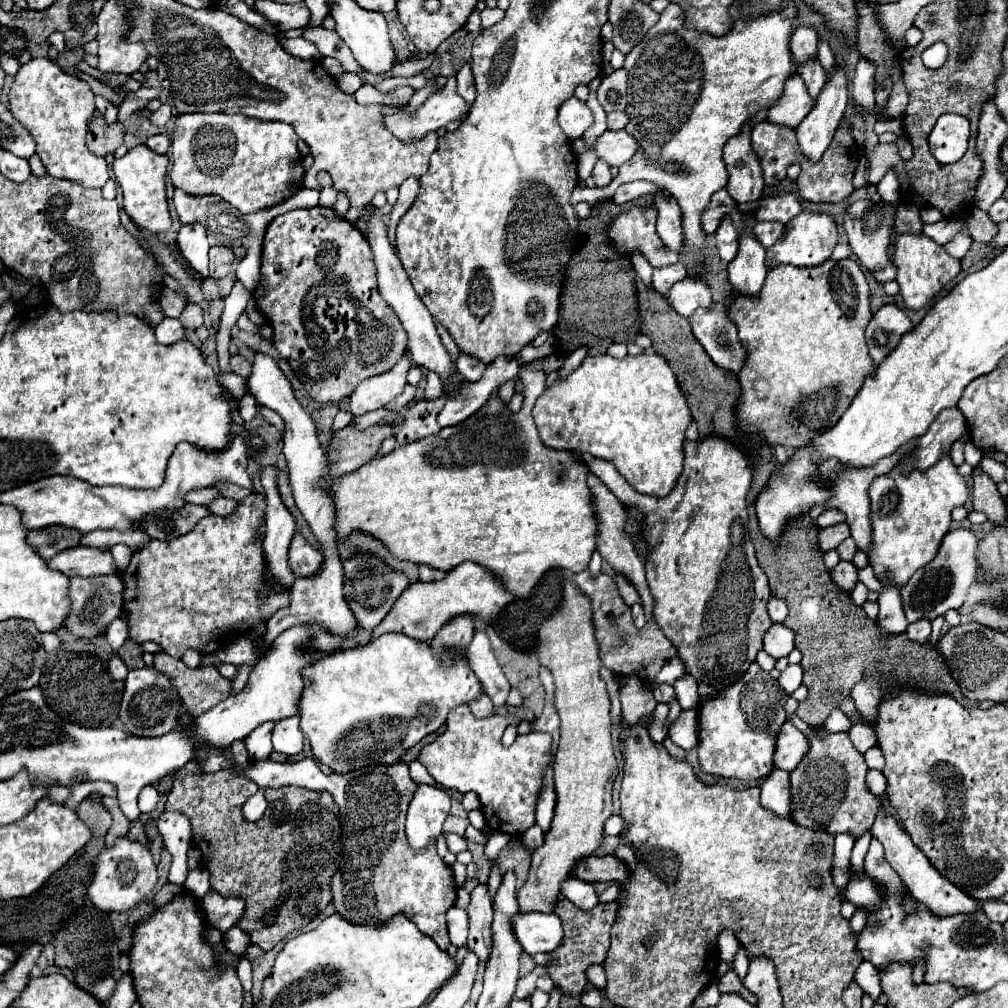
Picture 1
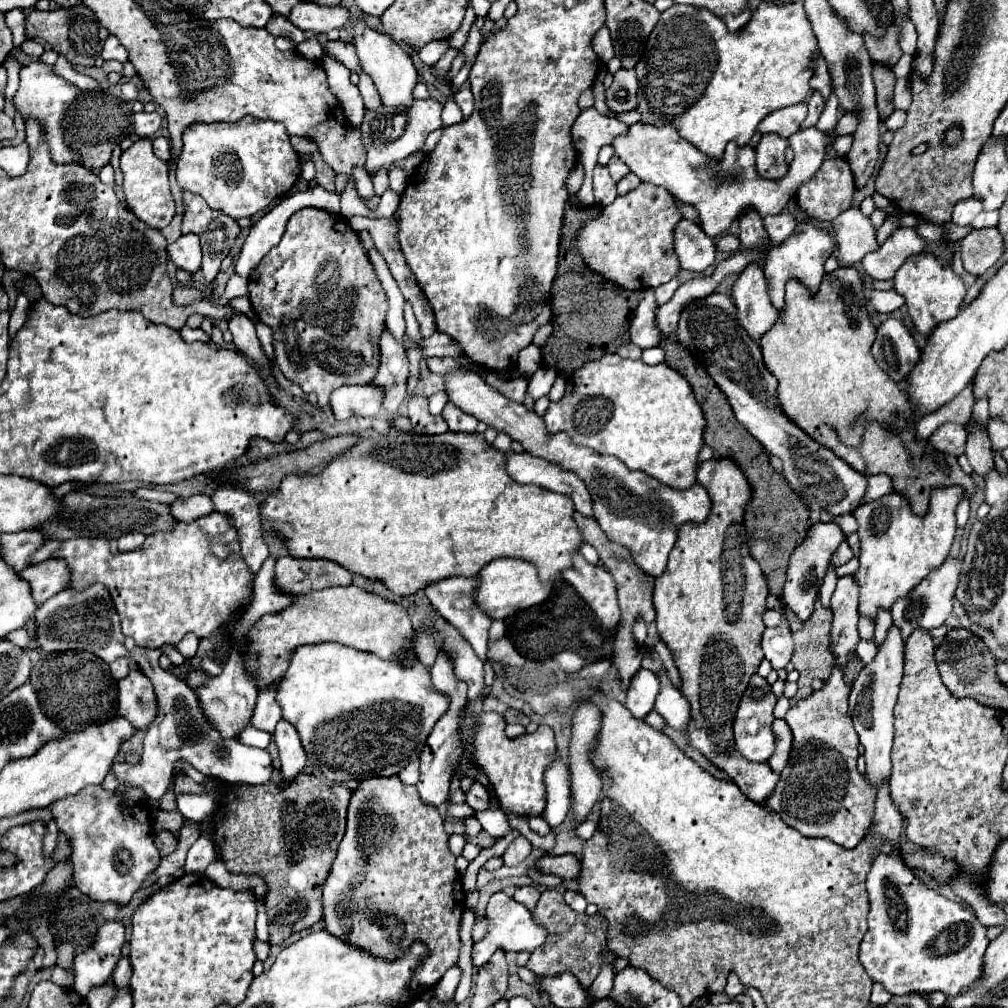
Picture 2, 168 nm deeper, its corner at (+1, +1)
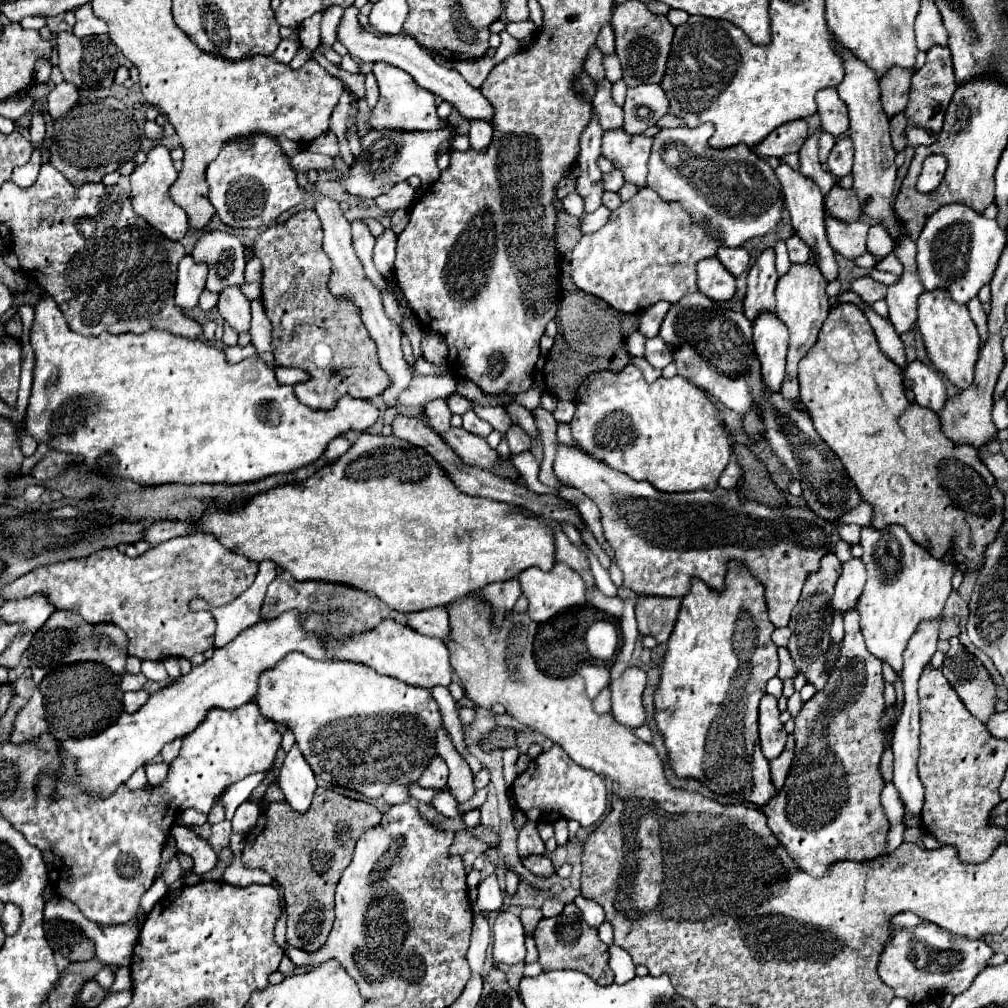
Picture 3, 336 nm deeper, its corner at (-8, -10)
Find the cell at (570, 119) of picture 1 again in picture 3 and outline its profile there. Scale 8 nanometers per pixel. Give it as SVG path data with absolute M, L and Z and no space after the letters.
M611 130L603 136L601 154L613 162L615 168L623 170L625 180L647 186L647 160L651 154L653 138L649 136L627 136L625 130Z

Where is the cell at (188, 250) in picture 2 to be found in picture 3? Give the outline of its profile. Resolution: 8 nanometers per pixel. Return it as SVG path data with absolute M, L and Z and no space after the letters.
M185 256L179 262L179 274L177 274L177 286L175 286L177 308L187 312L199 304L199 296L205 288L205 278L207 278L205 264L195 264L191 256Z

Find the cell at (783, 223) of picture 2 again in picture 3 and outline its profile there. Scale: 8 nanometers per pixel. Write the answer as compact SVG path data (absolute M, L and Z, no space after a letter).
M797 234L787 240L787 248L789 248L791 262L795 264L807 264L811 260L811 250L807 248L807 244L803 244L803 240L799 240Z

